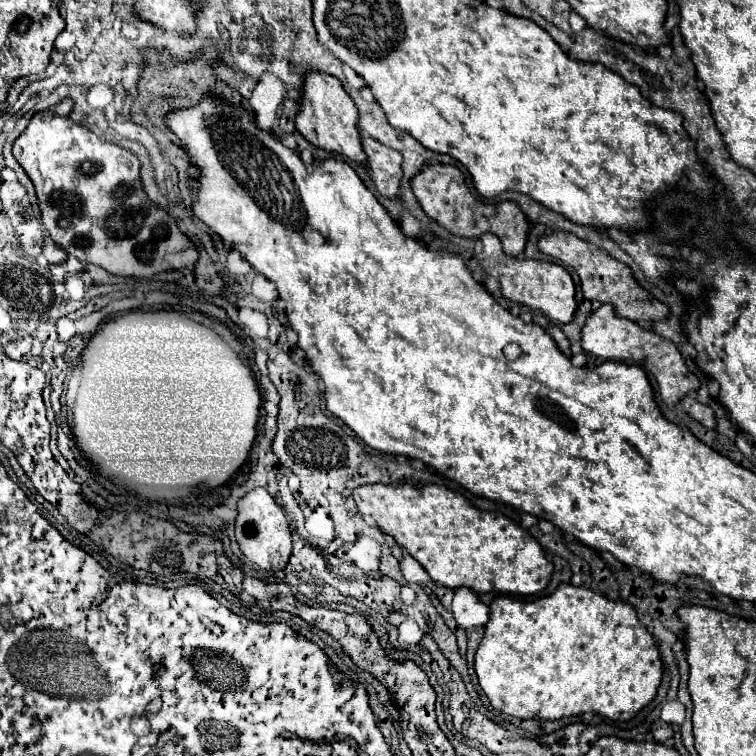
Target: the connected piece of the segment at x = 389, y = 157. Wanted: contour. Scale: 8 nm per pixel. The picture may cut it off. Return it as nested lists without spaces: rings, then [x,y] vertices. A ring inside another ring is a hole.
[[[362,135],[362,147],[366,153],[366,171],[376,187],[376,191],[384,197],[396,199],[398,197],[398,183],[402,179],[402,155],[386,145],[382,145],[380,141]]]

